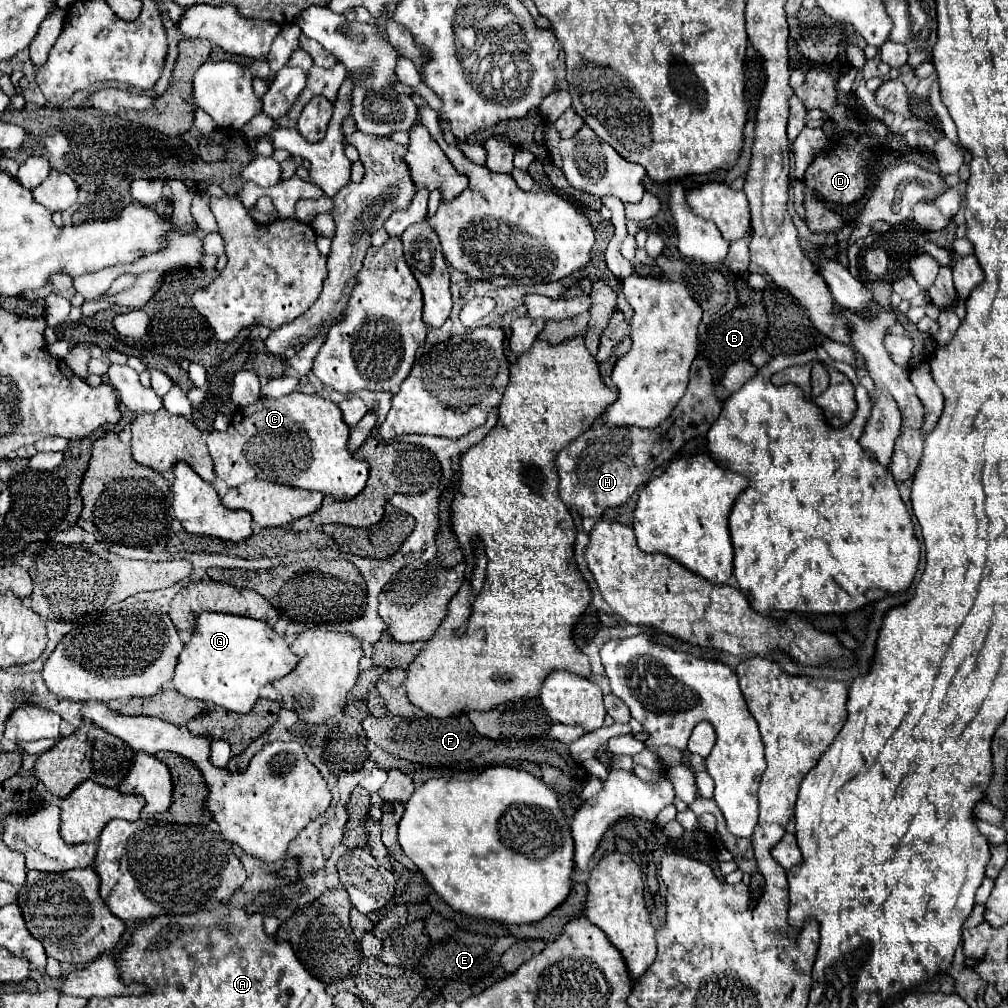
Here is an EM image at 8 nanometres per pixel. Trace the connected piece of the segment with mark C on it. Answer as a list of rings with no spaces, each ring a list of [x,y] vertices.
[[[293,391],[281,399],[259,399],[249,407],[239,407],[233,413],[231,425],[227,431],[209,431],[207,447],[215,463],[215,475],[227,483],[227,487],[237,487],[249,479],[265,479],[281,485],[291,485],[299,489],[321,491],[339,501],[353,499],[363,491],[369,477],[369,467],[361,459],[353,459],[347,451],[349,425],[343,421],[341,409],[321,395],[305,395]]]

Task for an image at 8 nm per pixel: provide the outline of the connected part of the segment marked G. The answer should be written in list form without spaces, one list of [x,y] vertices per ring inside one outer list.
[[[201,613],[191,639],[177,659],[171,689],[189,699],[199,699],[209,707],[247,713],[255,705],[259,689],[291,673],[297,661],[285,639],[275,635],[265,621],[227,613]]]

